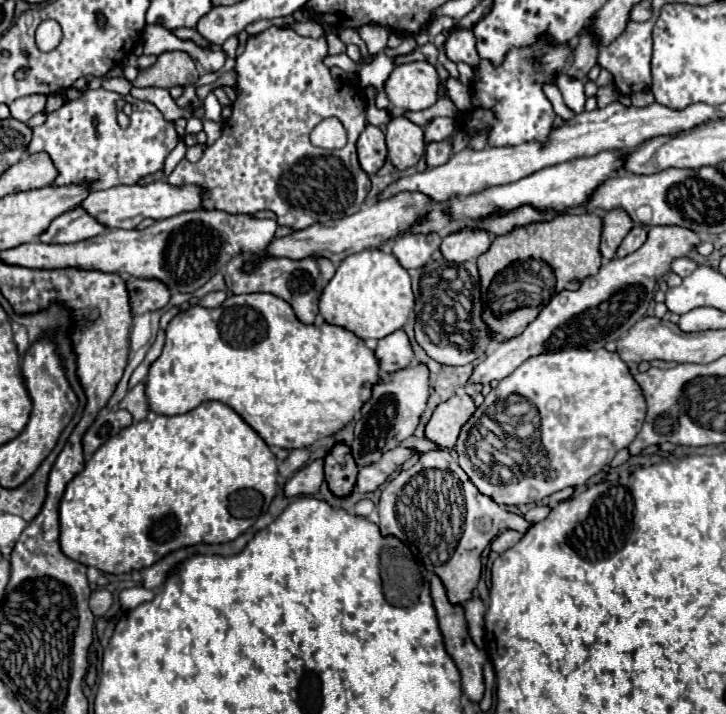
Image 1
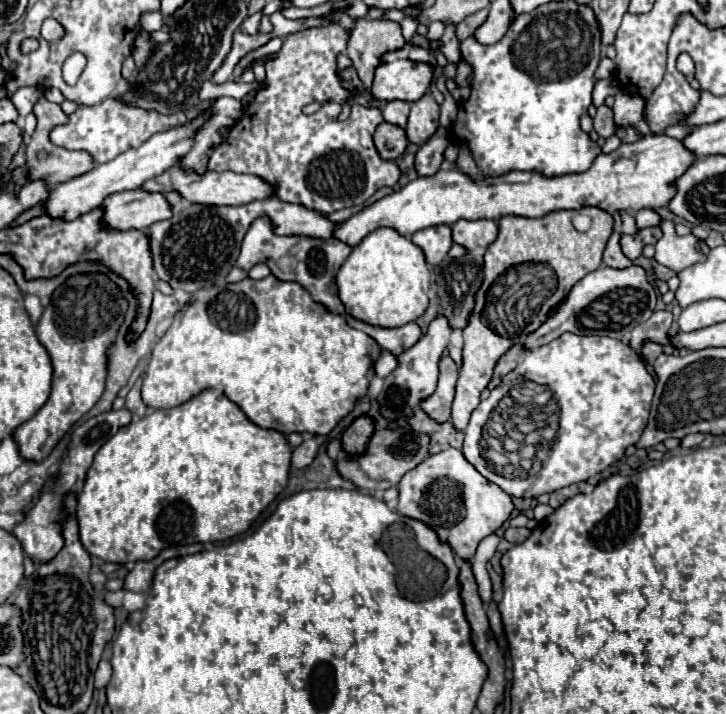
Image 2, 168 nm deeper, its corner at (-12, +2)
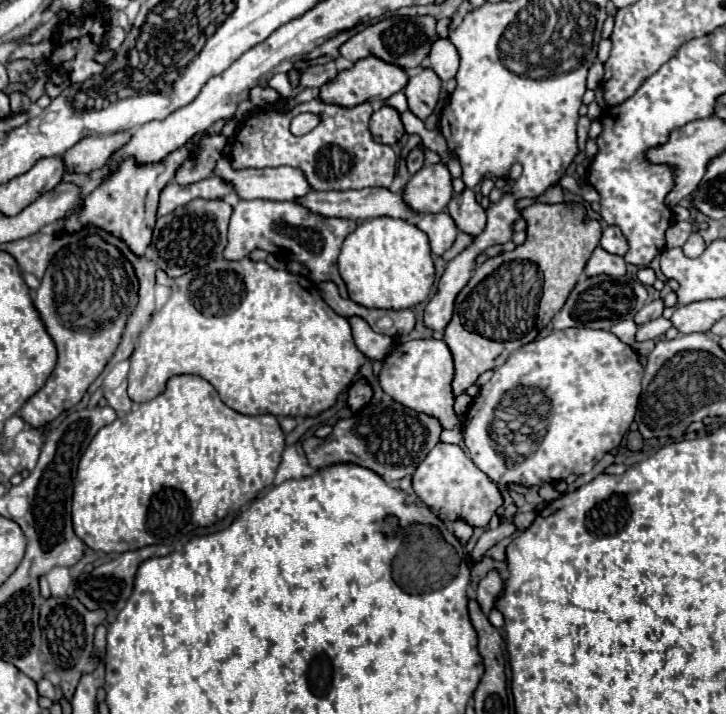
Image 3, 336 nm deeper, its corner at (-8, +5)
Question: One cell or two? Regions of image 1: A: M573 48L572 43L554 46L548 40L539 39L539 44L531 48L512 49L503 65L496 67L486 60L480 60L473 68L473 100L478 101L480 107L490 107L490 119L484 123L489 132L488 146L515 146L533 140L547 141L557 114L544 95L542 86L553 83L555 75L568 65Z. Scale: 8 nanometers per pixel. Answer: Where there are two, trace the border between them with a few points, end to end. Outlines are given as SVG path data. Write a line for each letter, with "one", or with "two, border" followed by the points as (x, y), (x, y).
A: one

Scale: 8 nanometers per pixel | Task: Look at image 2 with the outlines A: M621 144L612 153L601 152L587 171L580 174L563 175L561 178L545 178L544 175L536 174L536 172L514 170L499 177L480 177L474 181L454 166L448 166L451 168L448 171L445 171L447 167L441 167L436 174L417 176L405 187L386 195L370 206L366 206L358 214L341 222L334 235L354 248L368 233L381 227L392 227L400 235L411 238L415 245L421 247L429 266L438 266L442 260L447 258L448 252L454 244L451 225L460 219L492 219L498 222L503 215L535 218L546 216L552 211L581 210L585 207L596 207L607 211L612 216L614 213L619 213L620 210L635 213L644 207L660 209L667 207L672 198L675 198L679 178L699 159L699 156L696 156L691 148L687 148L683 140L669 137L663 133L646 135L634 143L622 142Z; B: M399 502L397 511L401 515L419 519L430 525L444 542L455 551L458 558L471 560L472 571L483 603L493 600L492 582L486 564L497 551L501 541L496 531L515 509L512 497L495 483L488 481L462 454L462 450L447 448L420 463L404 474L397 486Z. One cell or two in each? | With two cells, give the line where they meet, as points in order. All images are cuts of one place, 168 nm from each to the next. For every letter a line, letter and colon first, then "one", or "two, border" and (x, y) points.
A: two, border (450, 226), (447, 224), (426, 226), (417, 230), (411, 237)
B: two, border (495, 532), (488, 534), (477, 545), (471, 560)

